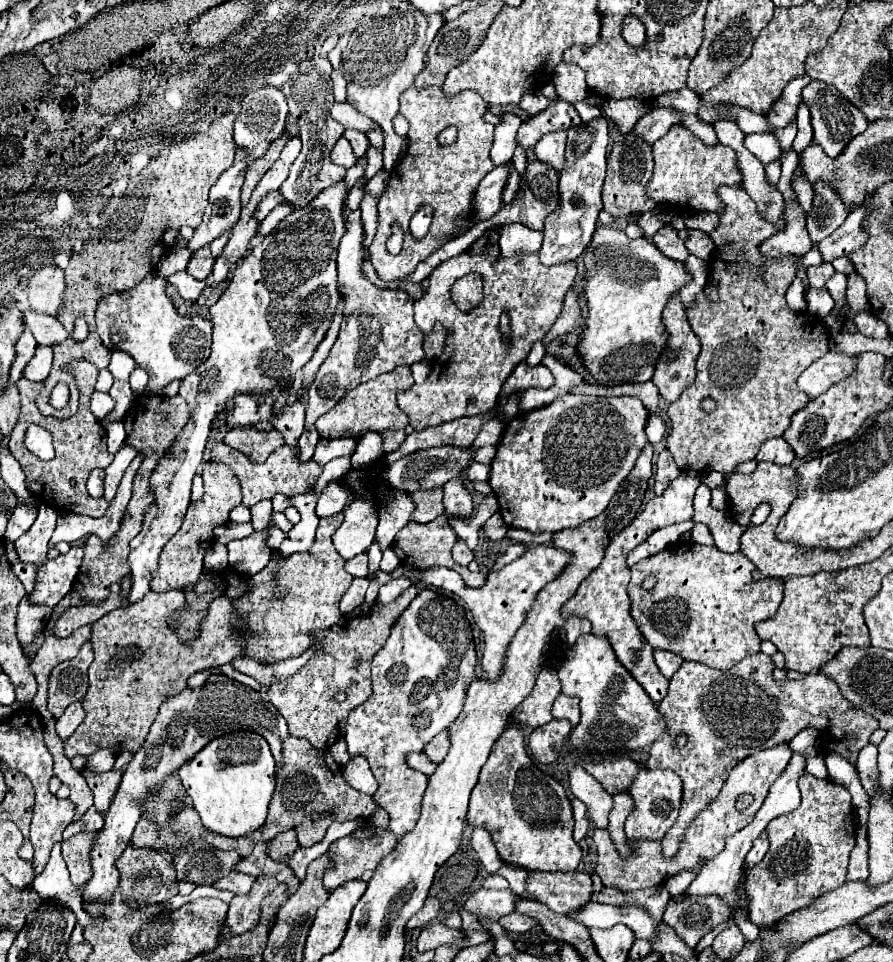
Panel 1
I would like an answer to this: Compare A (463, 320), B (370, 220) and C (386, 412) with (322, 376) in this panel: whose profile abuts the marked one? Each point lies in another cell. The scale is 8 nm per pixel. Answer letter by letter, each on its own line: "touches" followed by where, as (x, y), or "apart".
A: touches (415, 320)
B: touches (363, 231)
C: touches (359, 384)

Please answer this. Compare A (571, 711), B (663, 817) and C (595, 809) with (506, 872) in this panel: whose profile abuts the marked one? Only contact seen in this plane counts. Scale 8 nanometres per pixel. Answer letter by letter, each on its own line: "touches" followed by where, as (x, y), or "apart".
A: apart
B: apart
C: apart

